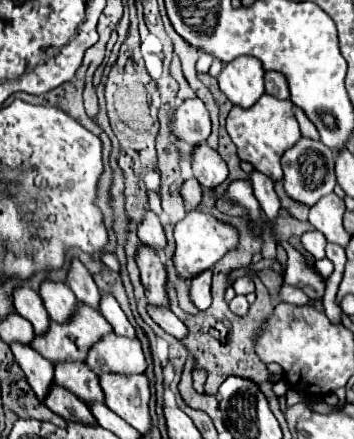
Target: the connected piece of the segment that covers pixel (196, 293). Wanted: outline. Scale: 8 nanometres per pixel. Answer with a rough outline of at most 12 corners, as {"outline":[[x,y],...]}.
{"outline":[[211,271],[189,281],[191,303],[211,305]]}

